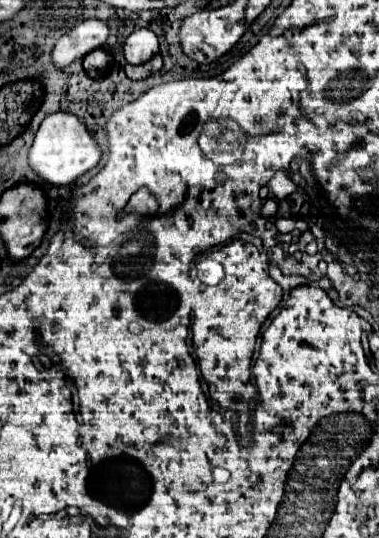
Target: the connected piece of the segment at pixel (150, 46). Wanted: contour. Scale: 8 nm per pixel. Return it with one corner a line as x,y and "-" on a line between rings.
148,28
134,30
124,42
124,58
128,64
144,64
160,52
158,38

